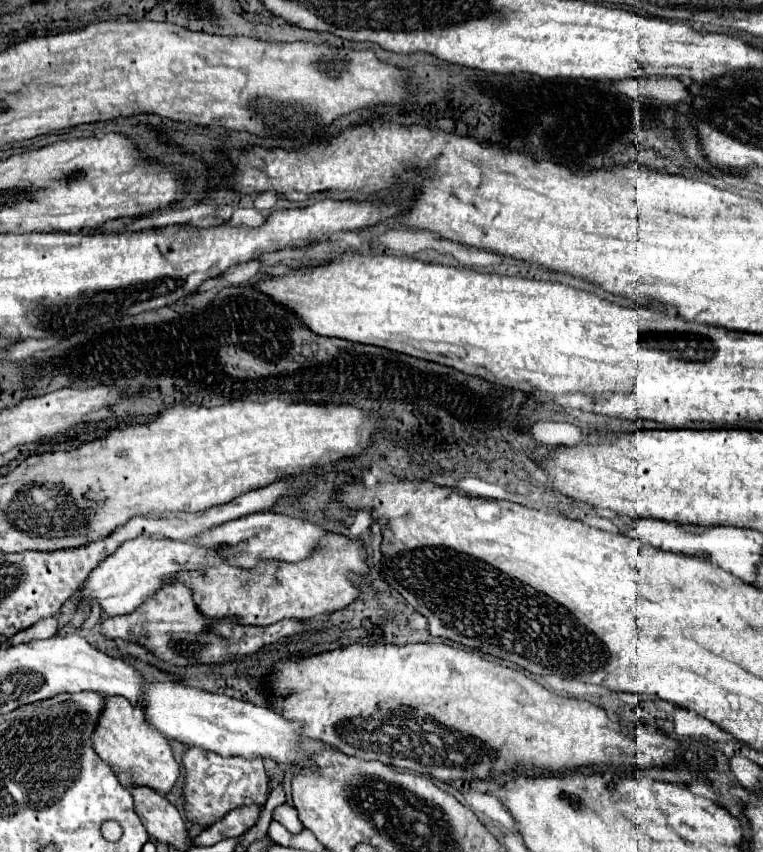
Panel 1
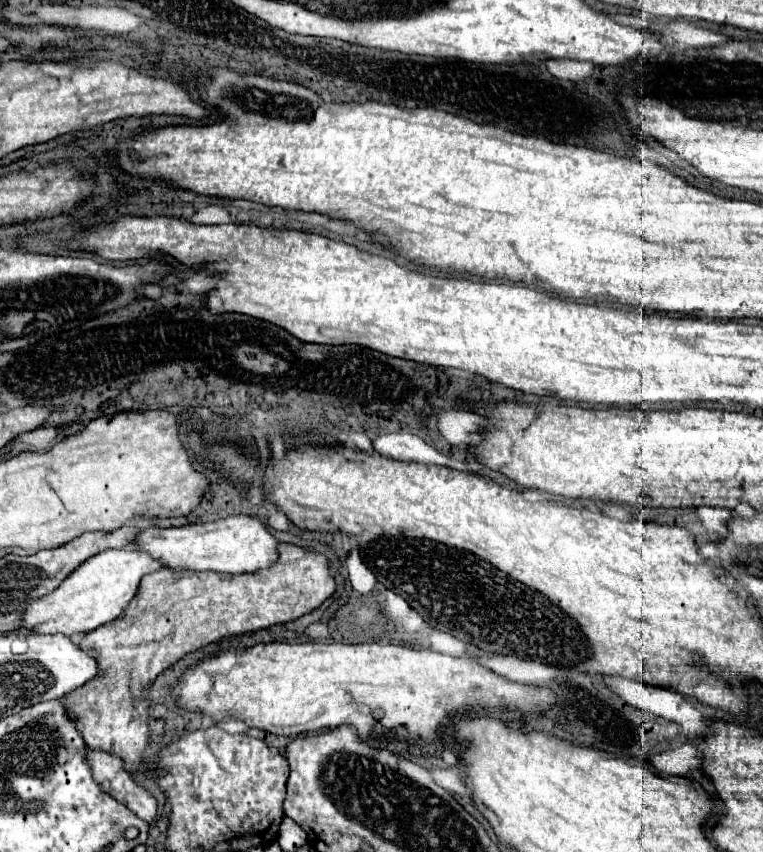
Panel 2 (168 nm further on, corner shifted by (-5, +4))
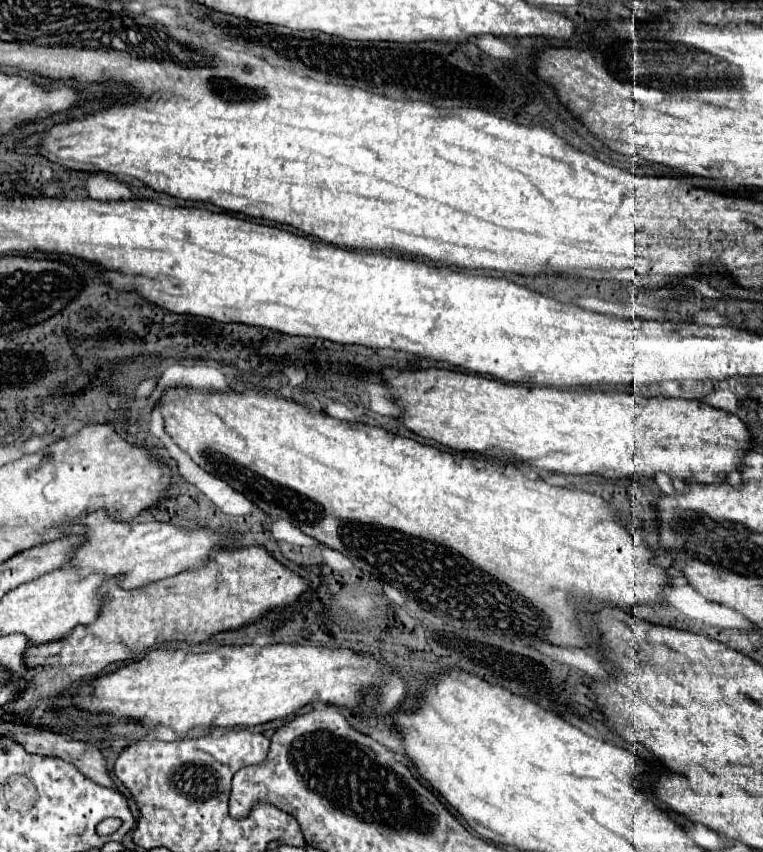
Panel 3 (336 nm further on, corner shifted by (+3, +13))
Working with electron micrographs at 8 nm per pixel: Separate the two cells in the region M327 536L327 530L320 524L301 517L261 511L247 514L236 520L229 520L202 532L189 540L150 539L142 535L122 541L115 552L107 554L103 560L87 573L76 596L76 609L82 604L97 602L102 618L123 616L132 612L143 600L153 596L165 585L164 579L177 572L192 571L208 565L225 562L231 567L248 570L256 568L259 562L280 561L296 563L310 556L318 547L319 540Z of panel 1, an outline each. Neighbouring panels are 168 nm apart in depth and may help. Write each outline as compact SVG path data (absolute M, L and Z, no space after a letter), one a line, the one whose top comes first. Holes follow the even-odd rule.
M261 511L229 520L225 524L219 524L202 532L195 537L195 545L218 551L222 561L231 567L248 570L256 568L259 562L263 561L300 562L318 547L319 540L323 536L327 536L327 530L306 518Z
M142 535L122 541L115 552L107 554L103 560L87 573L82 585L79 585L76 596L76 609L82 604L97 602L102 618L123 616L132 612L143 600L153 596L165 585L164 579L177 572L192 571L208 565L223 563L218 551L207 550L195 545L195 538L189 540L150 539Z

